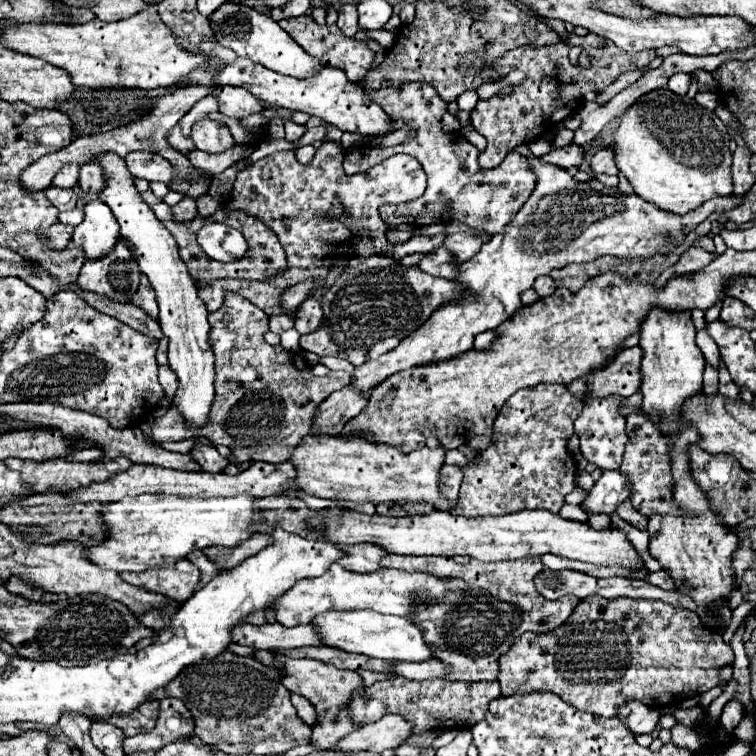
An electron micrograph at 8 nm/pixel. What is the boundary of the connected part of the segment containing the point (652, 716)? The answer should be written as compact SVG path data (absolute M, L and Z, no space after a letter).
M631 701L631 703L625 703L621 709L619 709L619 717L621 721L635 733L635 735L641 735L641 733L653 733L655 725L657 725L657 711L639 703L639 701Z

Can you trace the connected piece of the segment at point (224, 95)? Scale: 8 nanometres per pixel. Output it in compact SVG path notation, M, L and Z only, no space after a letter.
M221 87L219 91L215 91L215 95L219 101L219 111L227 117L243 119L265 109L265 105L243 87Z

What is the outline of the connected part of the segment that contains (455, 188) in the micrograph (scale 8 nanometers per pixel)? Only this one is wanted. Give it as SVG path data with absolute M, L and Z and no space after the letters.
M405 83L403 87L387 87L383 91L365 91L365 95L383 107L385 113L393 113L392 120L403 119L408 126L413 126L411 139L403 141L395 147L355 147L345 153L343 171L347 175L365 173L373 165L385 161L397 153L411 153L423 167L427 175L425 193L411 201L399 205L383 205L379 207L379 215L385 223L409 223L409 225L431 225L431 223L447 223L451 219L459 219L479 233L497 235L511 223L523 203L529 199L535 187L535 175L519 153L509 153L499 167L481 169L477 163L479 149L471 145L461 133L445 133L441 129L441 117L447 111L447 103L439 99L437 91L427 83Z

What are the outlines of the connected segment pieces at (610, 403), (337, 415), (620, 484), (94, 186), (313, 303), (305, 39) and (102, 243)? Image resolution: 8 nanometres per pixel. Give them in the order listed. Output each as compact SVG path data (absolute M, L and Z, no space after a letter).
M611 395L605 399L587 399L583 405L583 411L575 419L575 435L581 441L581 453L589 463L595 463L599 469L619 469L621 467L621 457L623 457L625 445L629 441L627 431L625 431L625 417L619 411L621 401L623 401L623 397L619 397L619 395Z
M351 383L349 387L343 387L329 395L329 399L319 405L319 411L315 415L315 425L311 429L313 435L337 435L343 431L345 423L361 413L365 405L369 403L369 391L357 391Z
M603 471L601 479L583 501L585 511L611 515L629 497L629 489L631 487L627 483L627 477L621 471Z
M87 163L81 167L79 173L79 187L85 193L99 193L105 187L105 175L103 175L103 167L99 163Z
M307 297L301 303L301 309L297 309L295 315L295 329L299 333L313 333L321 327L323 321L323 309L321 309L321 297Z
M299 15L299 17L289 17L289 19L281 19L279 21L281 29L285 29L291 39L295 43L299 43L303 47L305 53L309 53L311 57L319 59L323 65L329 65L329 67L337 67L337 69L343 69L345 75L351 79L351 81L361 81L371 63L373 63L373 57L375 53L367 47L365 41L357 41L353 37L345 37L337 25L317 25L315 19L311 15Z
M99 199L89 201L83 211L85 219L75 227L73 243L85 251L87 259L99 259L119 241L119 223L113 219L111 209Z

